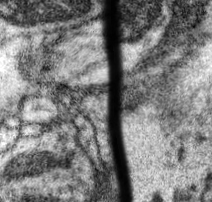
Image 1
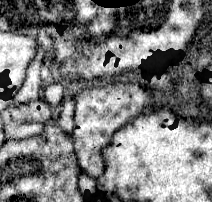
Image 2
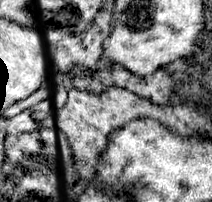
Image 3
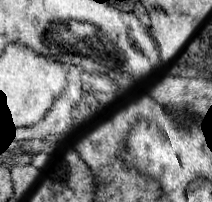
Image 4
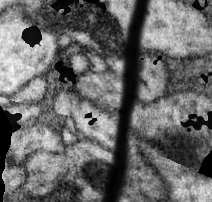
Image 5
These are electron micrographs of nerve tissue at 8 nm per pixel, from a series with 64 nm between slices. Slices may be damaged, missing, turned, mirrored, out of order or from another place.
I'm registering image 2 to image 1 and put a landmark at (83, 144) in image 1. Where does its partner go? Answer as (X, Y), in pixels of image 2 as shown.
(60, 147)

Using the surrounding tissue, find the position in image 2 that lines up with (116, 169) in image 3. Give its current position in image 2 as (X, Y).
(131, 165)

